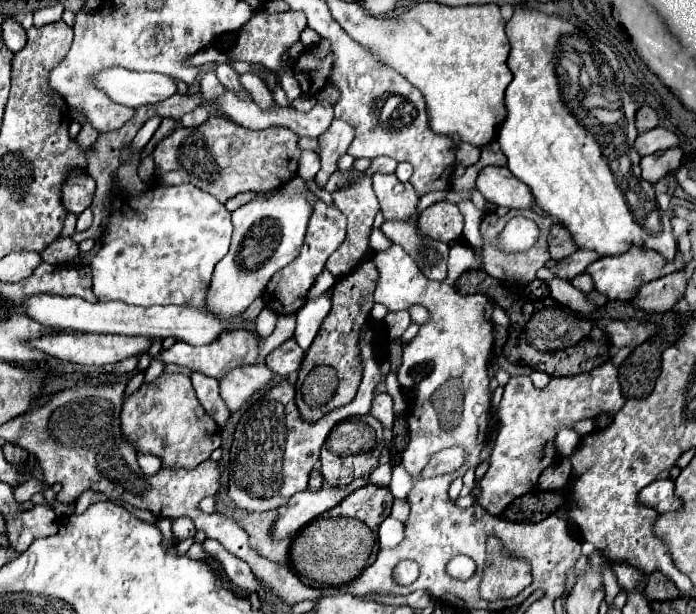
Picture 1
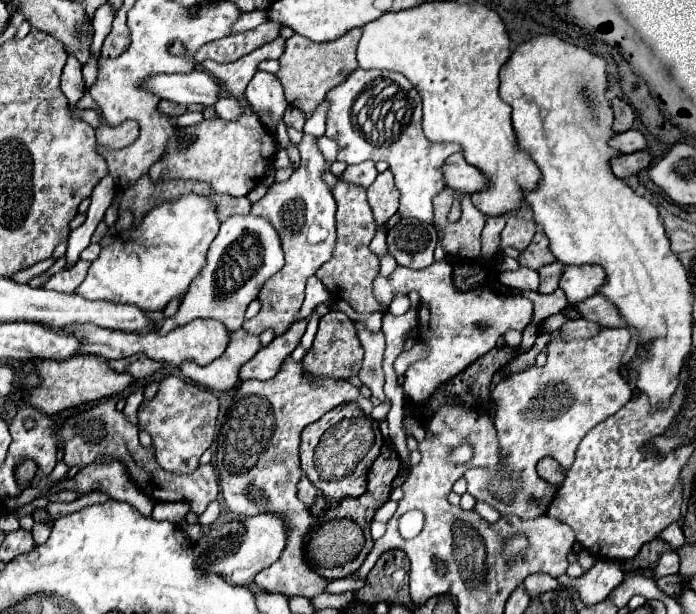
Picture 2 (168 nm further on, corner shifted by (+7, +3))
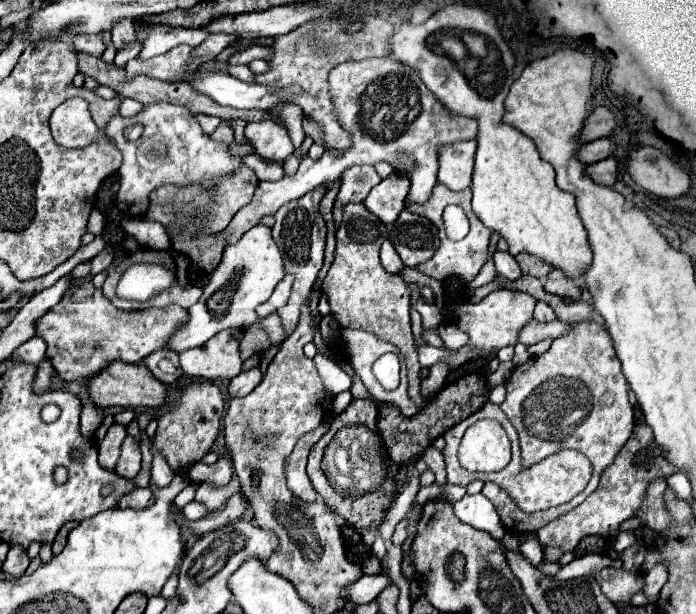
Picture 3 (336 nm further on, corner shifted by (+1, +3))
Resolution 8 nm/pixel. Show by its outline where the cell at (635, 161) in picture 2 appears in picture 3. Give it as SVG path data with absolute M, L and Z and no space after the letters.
M605 158L599 160L595 164L589 164L587 174L597 182L597 184L605 184L605 186L613 186L617 180L617 158Z

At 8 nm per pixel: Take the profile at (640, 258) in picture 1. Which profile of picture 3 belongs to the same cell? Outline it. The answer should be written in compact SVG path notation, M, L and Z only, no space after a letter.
M561 270L549 272L543 288L545 288L547 292L551 292L551 294L557 294L557 296L561 296L561 298L571 298L571 300L579 300L581 294L583 294L583 290L577 288L575 282L573 282L567 274L563 274Z

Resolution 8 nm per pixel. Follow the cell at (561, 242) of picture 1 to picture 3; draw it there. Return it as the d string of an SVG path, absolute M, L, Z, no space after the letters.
M519 254L517 262L519 262L519 266L523 268L525 274L531 274L531 276L537 276L537 278L545 278L553 270L551 264L547 264L545 260L541 260L533 254Z

